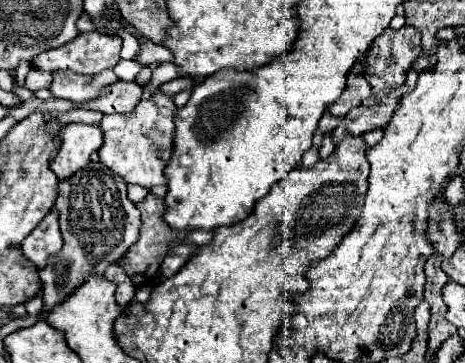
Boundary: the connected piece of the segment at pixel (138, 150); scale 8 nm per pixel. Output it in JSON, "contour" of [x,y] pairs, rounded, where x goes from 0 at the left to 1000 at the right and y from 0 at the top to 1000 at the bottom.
{"contour":[[[333,256],[308,273],[282,311],[222,317],[222,333],[213,344],[226,361],[226,394],[213,410],[217,449],[265,488],[273,504],[295,504],[316,521],[329,510],[355,510],[359,493],[351,488],[351,460],[359,455],[372,410],[368,383],[376,311],[381,295],[372,289],[368,267]]]}

